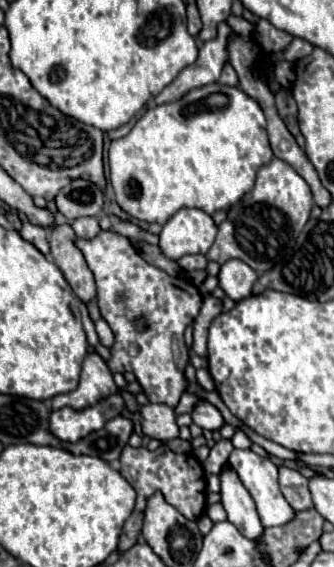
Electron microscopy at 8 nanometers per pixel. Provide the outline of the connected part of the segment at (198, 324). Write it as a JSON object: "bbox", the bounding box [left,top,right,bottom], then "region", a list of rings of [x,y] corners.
{"bbox":[193,297,223,357],"region":[[[207,297],[203,301],[203,307],[195,319],[195,325],[193,325],[193,353],[199,355],[199,357],[207,357],[207,331],[209,331],[209,325],[211,321],[221,313],[223,305],[221,305],[221,299],[215,299],[215,297]]]}

